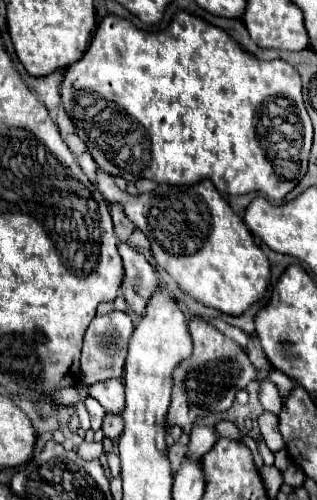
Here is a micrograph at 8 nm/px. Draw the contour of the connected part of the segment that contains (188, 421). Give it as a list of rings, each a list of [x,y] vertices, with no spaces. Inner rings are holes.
[[[190,319],[190,335],[194,341],[194,351],[188,361],[176,367],[172,373],[172,405],[168,407],[168,429],[178,425],[188,431],[198,417],[208,413],[228,411],[236,399],[236,393],[246,387],[246,383],[258,379],[258,369],[250,363],[246,351],[218,329],[214,329],[206,319]]]

